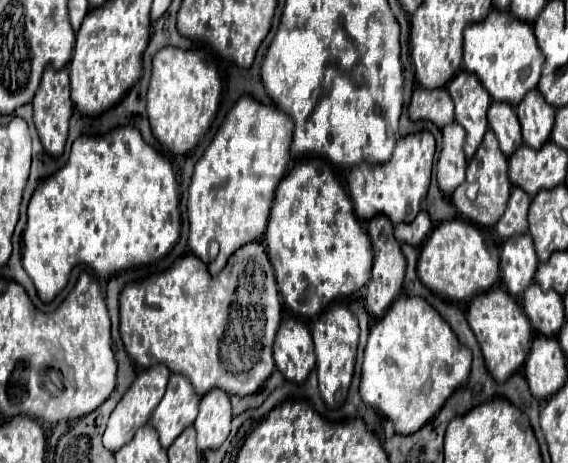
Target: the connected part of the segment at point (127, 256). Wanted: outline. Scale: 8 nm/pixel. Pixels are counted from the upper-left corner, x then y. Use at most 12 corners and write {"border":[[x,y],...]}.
{"border":[[136,128],[80,136],[28,204],[22,264],[52,302],[170,254],[170,160]]}

